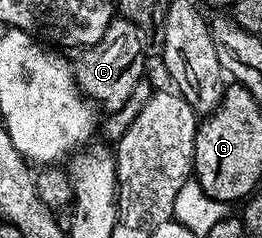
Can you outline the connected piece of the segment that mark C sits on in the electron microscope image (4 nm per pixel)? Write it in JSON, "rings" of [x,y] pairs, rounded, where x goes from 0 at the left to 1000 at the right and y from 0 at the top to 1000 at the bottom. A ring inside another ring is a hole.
{"rings":[[[443,76],[401,126],[366,185],[298,223],[302,256],[282,256],[286,349],[336,420],[359,429],[397,475],[458,466],[492,420],[511,366],[550,332],[546,168],[538,122],[496,84]]]}

